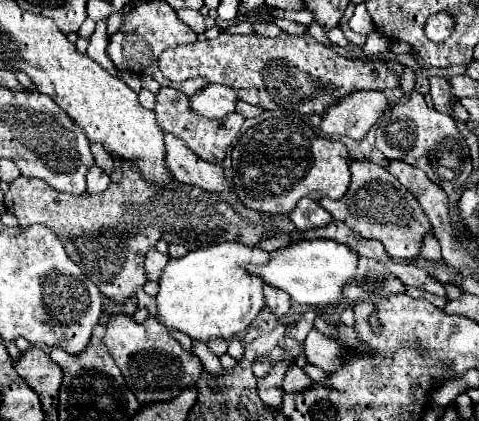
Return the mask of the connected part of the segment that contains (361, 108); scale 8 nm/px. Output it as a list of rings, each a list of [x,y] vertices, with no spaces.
[[[350,93],[324,111],[320,129],[328,135],[346,135],[352,139],[362,139],[386,111],[386,105],[388,101],[384,93]]]

